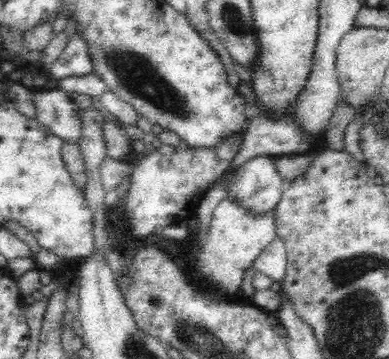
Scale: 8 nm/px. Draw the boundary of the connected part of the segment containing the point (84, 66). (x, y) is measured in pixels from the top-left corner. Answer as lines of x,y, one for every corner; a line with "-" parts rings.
76,32
56,61
46,69
44,76
60,81
68,77
83,77
92,72
93,65
86,40

